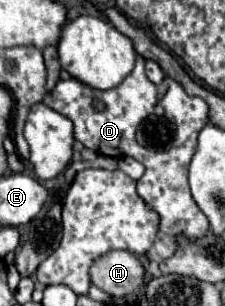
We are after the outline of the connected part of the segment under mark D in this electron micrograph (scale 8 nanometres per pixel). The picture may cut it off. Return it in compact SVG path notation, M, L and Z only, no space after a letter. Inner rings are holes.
M137 55L133 71L117 87L109 91L99 91L79 83L77 79L67 79L67 81L59 81L57 87L45 95L43 103L73 121L75 139L81 141L87 149L93 149L95 153L109 155L109 157L127 155L145 165L145 175L137 181L137 193L159 215L159 231L151 249L145 253L147 261L159 263L171 257L175 253L175 237L179 233L183 233L189 239L197 239L209 231L209 221L193 201L187 183L187 169L193 151L197 147L197 133L201 131L203 125L209 123L207 117L209 107L203 99L189 97L183 91L183 87L169 77L165 77L161 85L153 85L145 75L145 59ZM93 101L101 101L103 109L97 109ZM151 113L163 115L175 125L173 149L167 153L149 151L141 147L135 139L135 131L139 123Z

